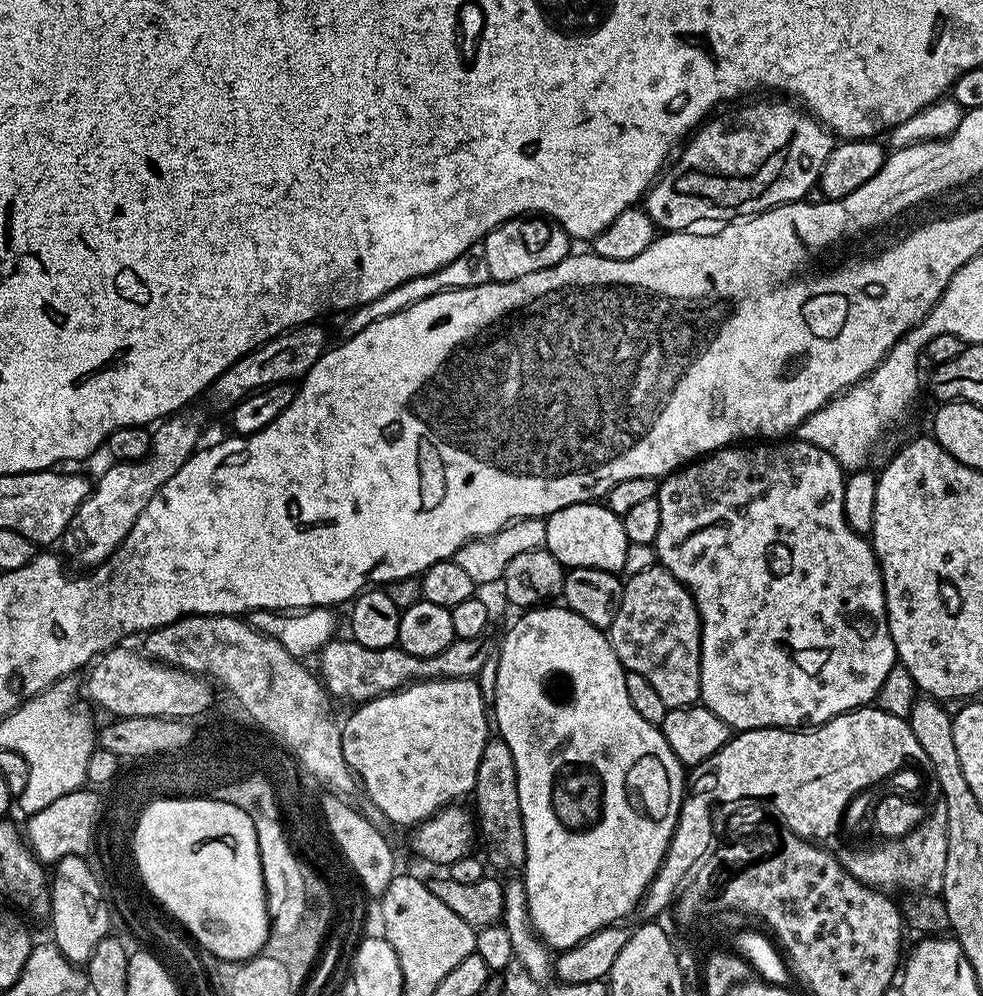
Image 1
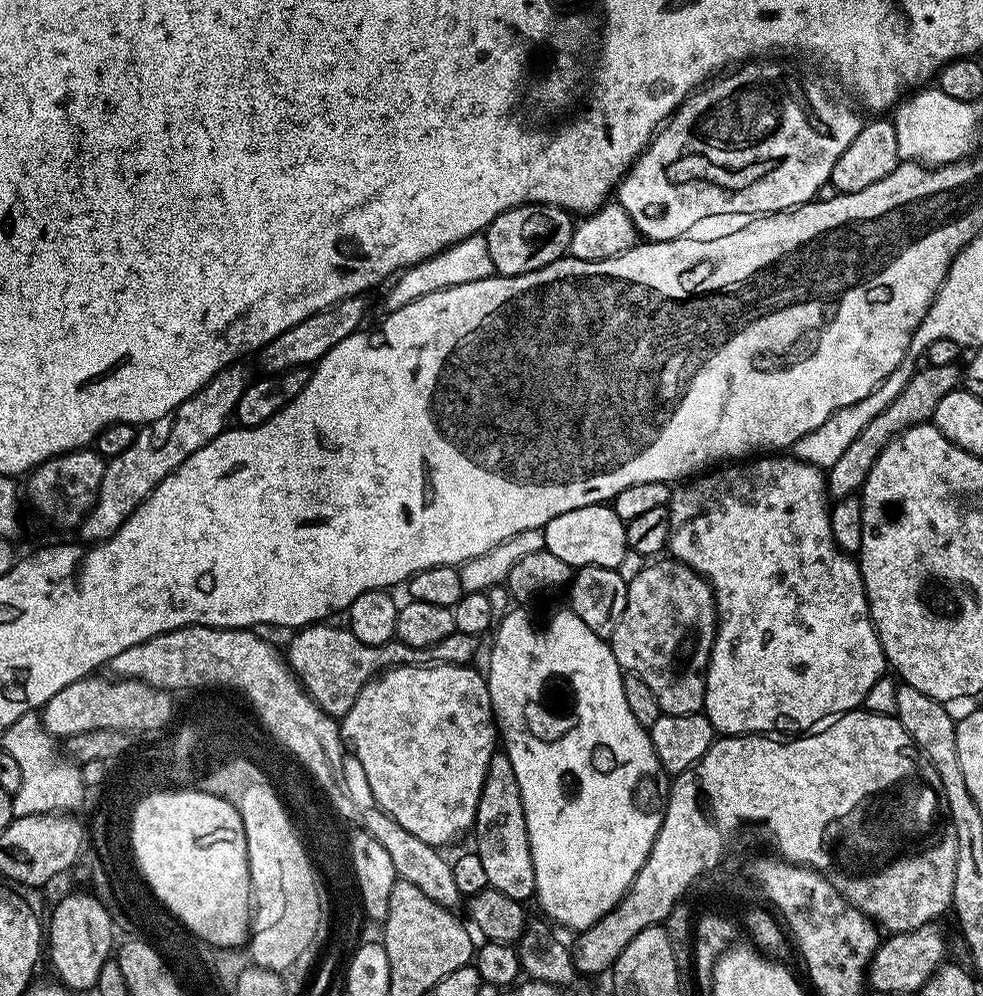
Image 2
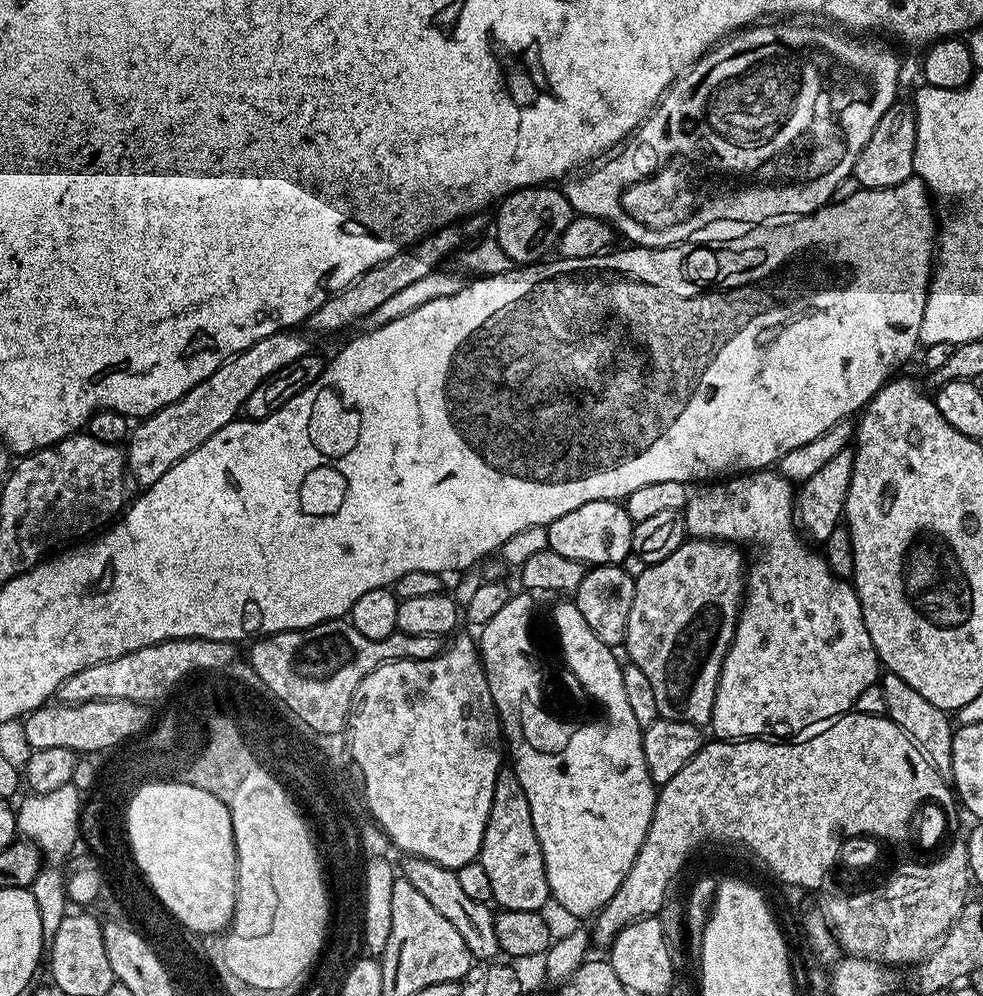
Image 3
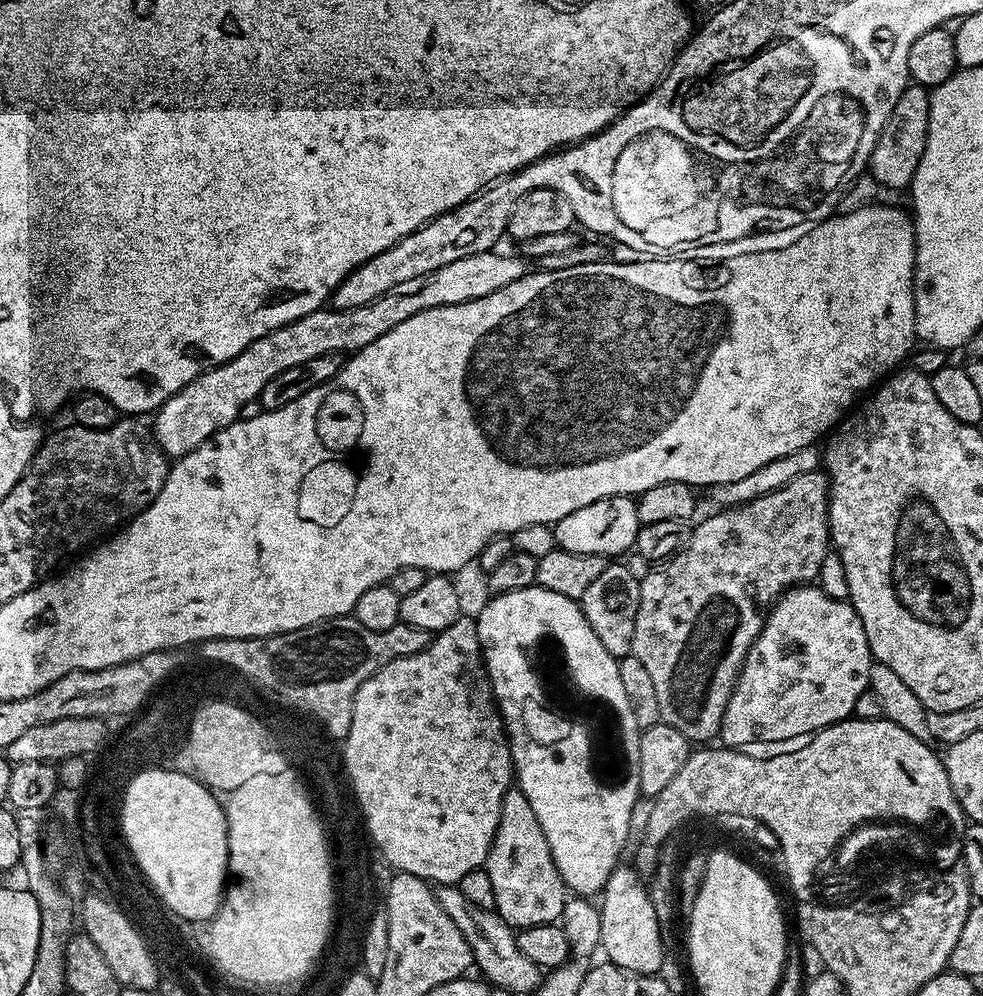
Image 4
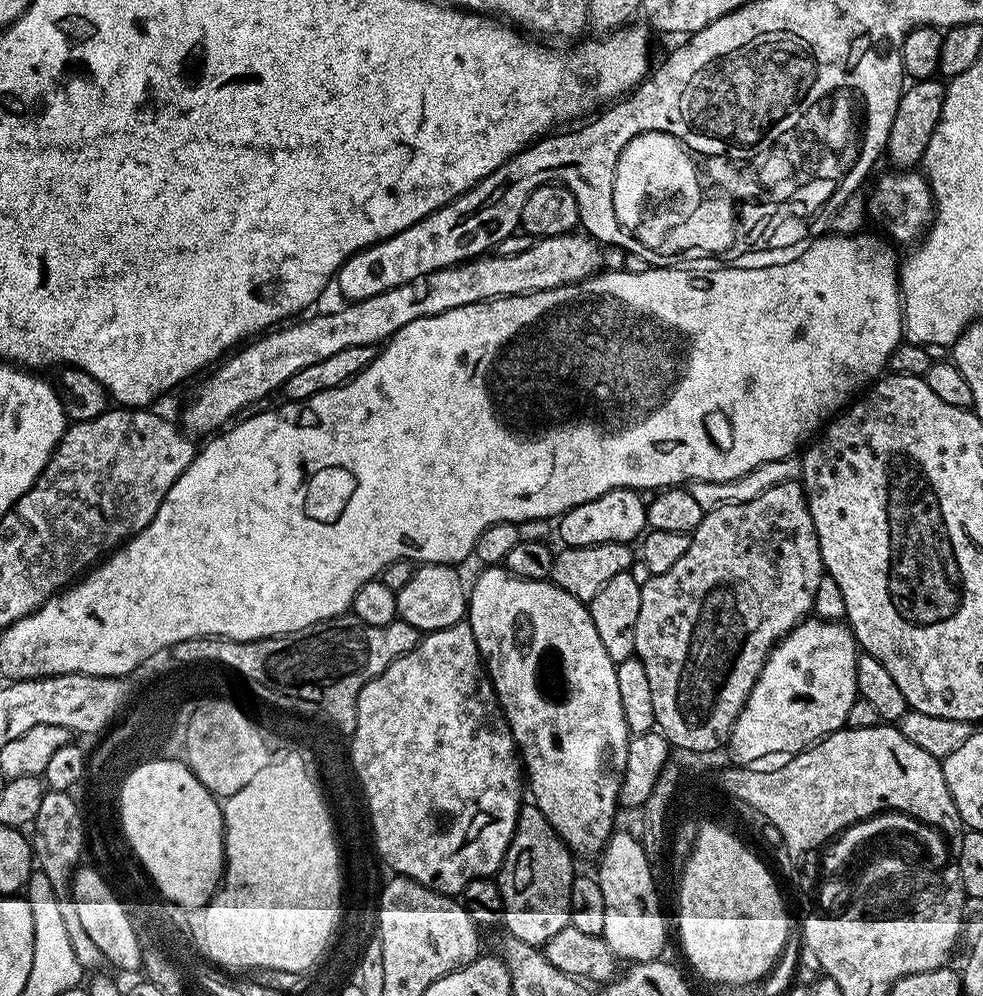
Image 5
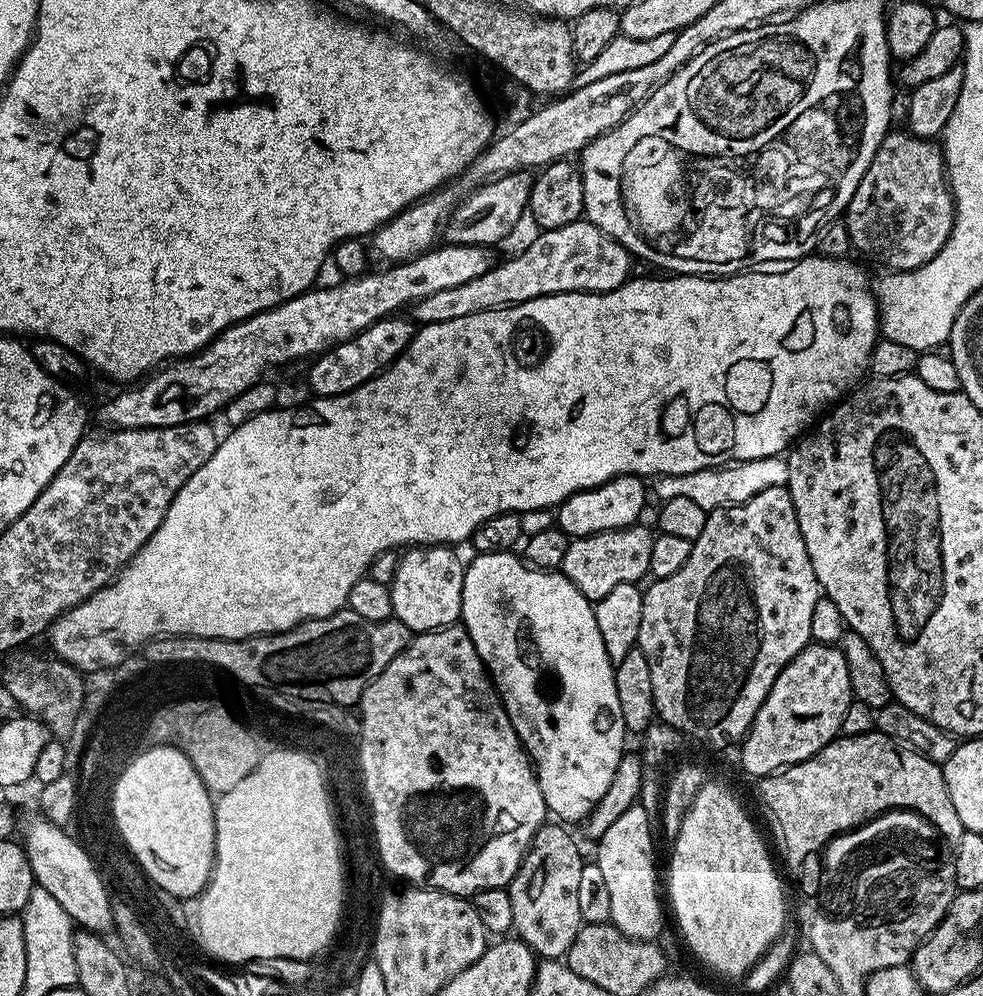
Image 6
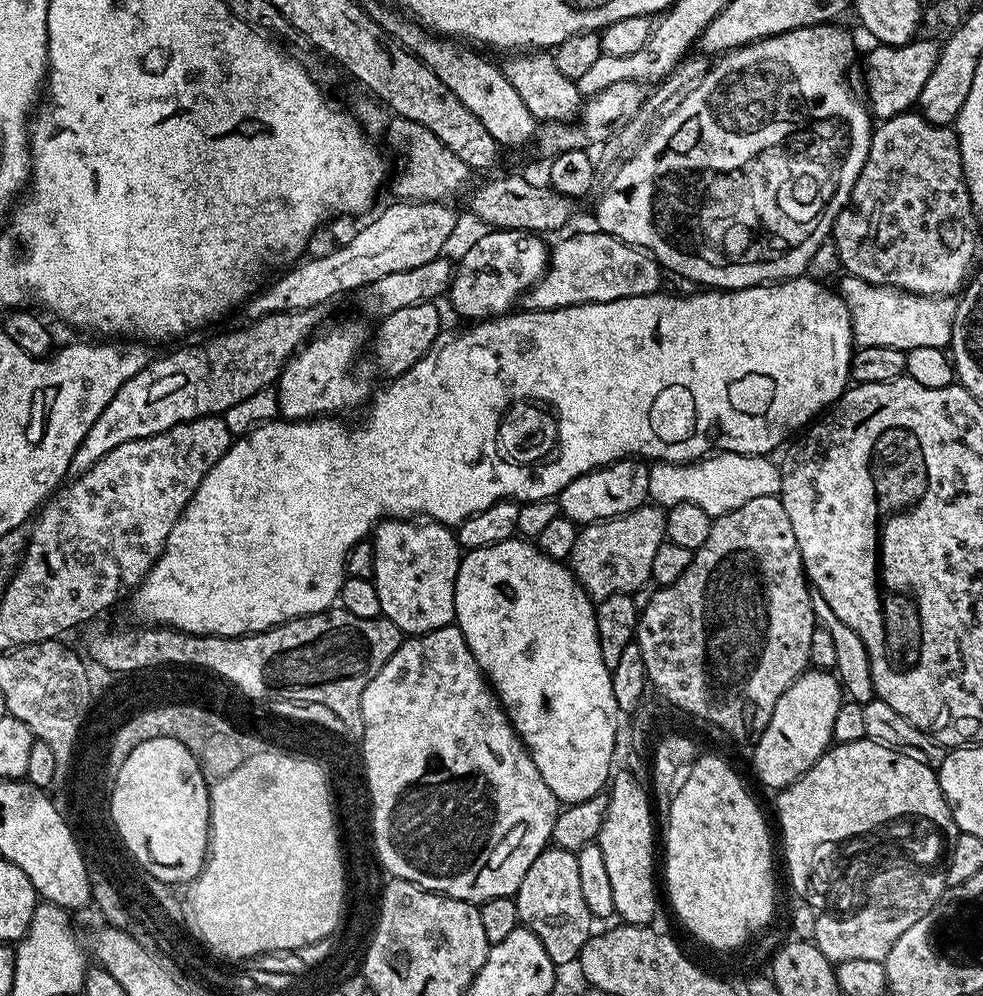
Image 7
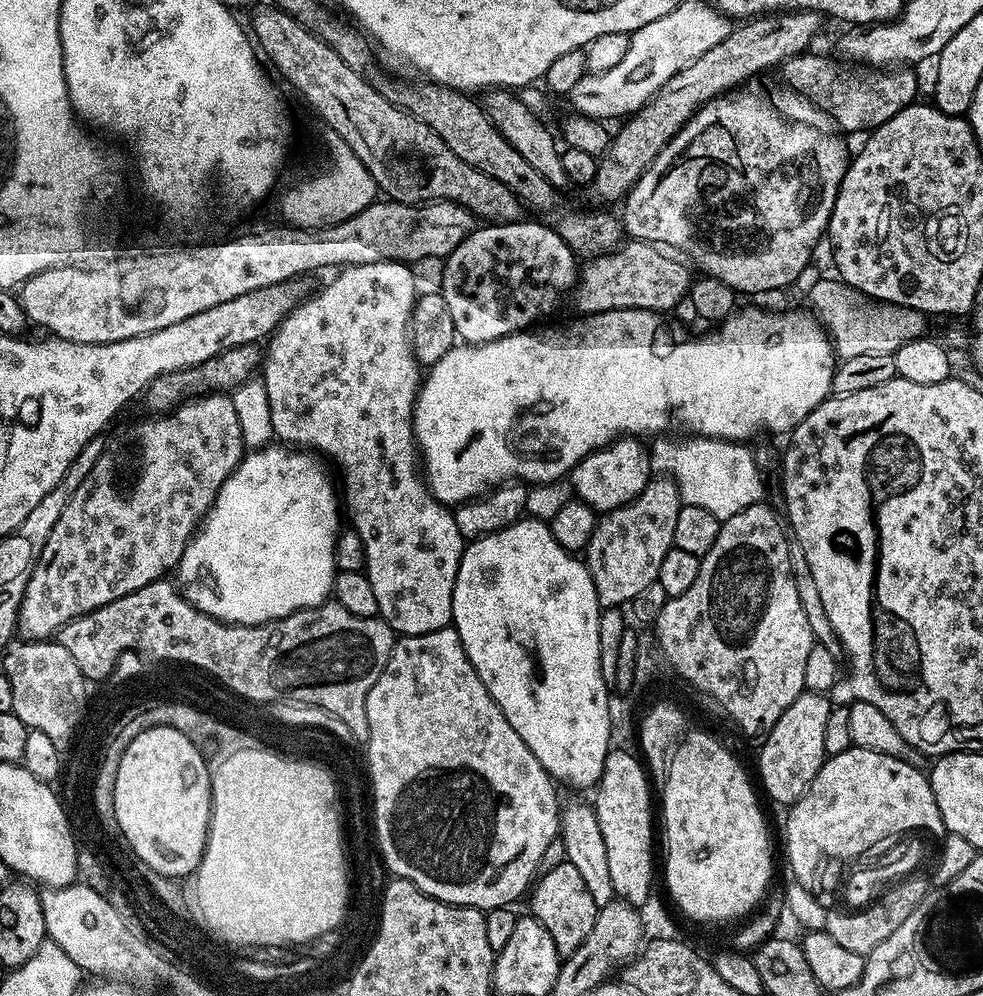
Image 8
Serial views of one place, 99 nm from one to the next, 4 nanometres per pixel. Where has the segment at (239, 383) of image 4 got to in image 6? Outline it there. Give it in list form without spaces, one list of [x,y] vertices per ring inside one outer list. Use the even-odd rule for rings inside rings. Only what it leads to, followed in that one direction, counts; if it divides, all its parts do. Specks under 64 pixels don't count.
[[[586,218],[561,228],[549,228],[539,235],[525,252],[509,260],[501,259],[486,274],[470,282],[462,282],[462,286],[438,290],[438,294],[430,294],[430,298],[416,301],[410,308],[411,319],[423,326],[434,322],[450,322],[450,318],[466,318],[466,314],[502,308],[506,304],[521,304],[559,292],[609,292],[625,284],[633,275],[632,253]]]

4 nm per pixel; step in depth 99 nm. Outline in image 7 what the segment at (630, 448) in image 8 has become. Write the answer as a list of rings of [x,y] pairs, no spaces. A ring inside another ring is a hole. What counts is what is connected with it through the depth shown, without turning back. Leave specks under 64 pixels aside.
[[[636,458],[615,460],[604,468],[596,468],[584,476],[579,476],[570,486],[560,491],[558,497],[560,510],[567,520],[573,520],[577,526],[596,524],[600,520],[613,520],[641,508],[648,500],[647,463]]]

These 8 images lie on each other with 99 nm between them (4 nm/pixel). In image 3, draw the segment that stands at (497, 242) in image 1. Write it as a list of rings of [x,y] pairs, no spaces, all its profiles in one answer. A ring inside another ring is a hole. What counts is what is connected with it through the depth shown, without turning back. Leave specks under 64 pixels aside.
[[[556,186],[519,188],[499,201],[498,208],[500,213],[496,216],[494,238],[506,252],[506,258],[510,258],[516,266],[541,263],[549,255],[547,252],[557,247],[574,217],[570,202]]]

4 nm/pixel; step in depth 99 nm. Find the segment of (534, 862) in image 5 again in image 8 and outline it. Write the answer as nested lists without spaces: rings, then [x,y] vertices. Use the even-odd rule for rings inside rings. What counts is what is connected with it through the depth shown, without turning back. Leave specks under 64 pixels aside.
[[[567,862],[554,866],[554,870],[543,873],[535,881],[531,896],[530,915],[538,922],[542,922],[542,926],[546,926],[562,958],[572,956],[574,950],[578,950],[578,946],[586,942],[590,930],[594,930],[598,911],[594,898],[590,898],[590,890],[586,890],[586,882],[582,882],[582,874],[578,874],[576,867]]]

